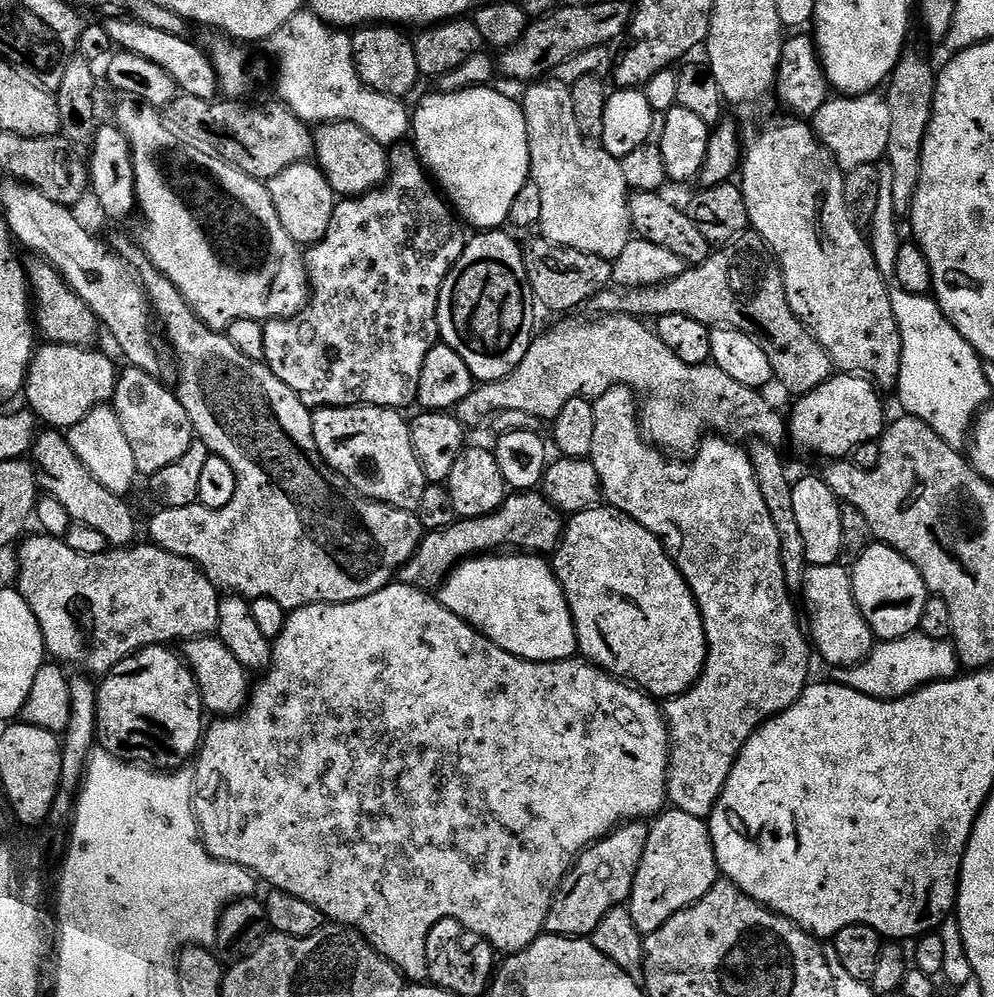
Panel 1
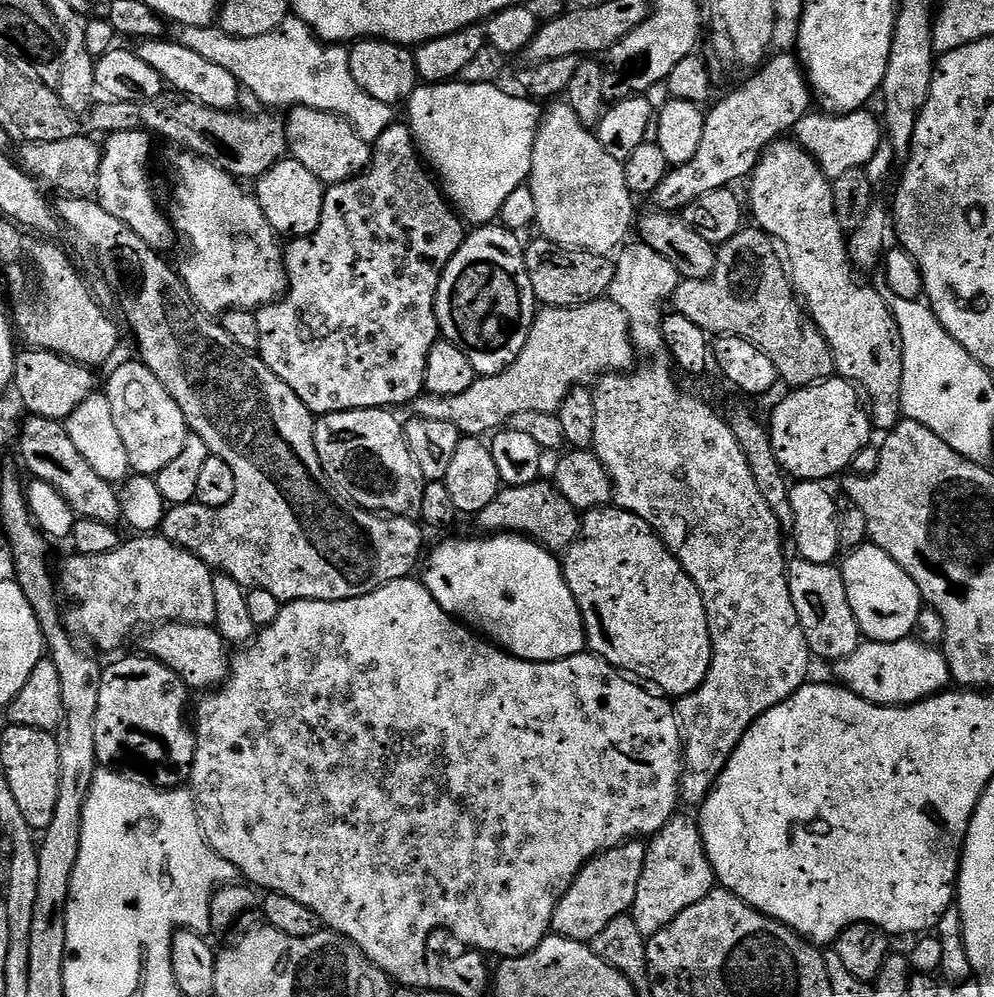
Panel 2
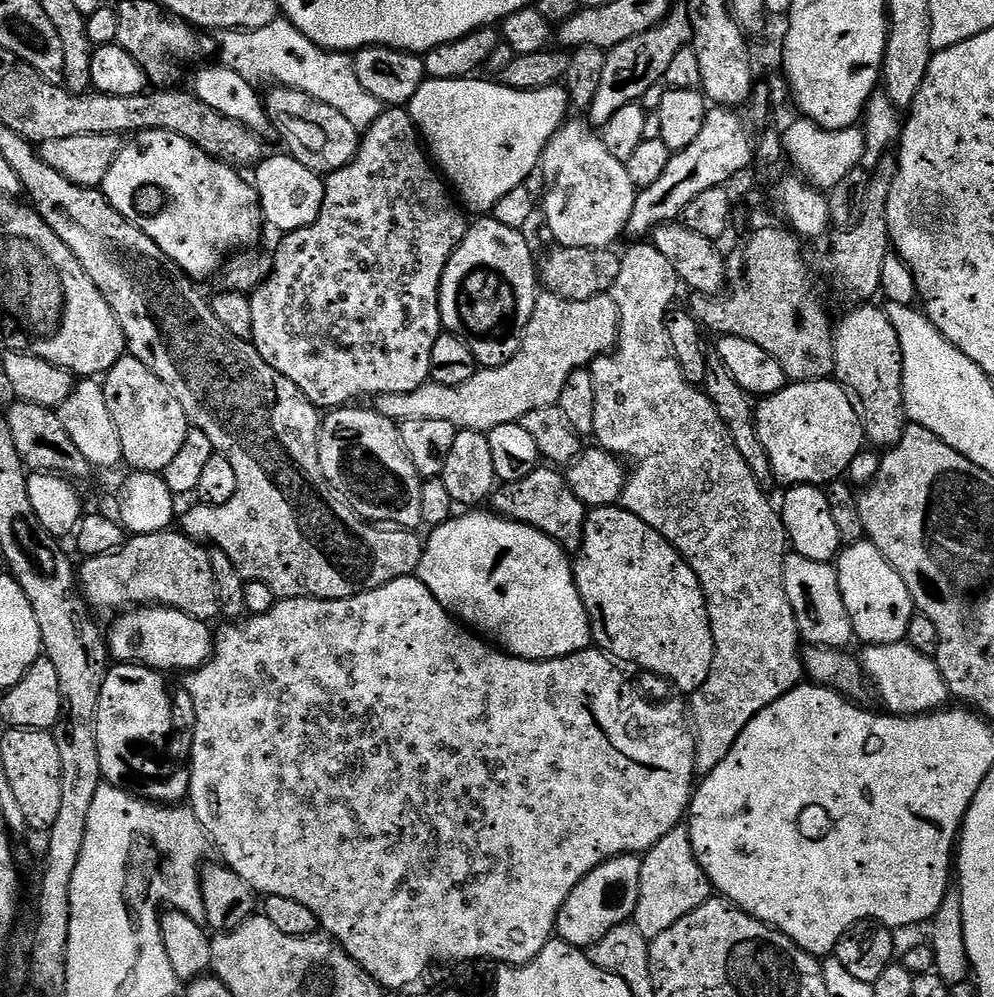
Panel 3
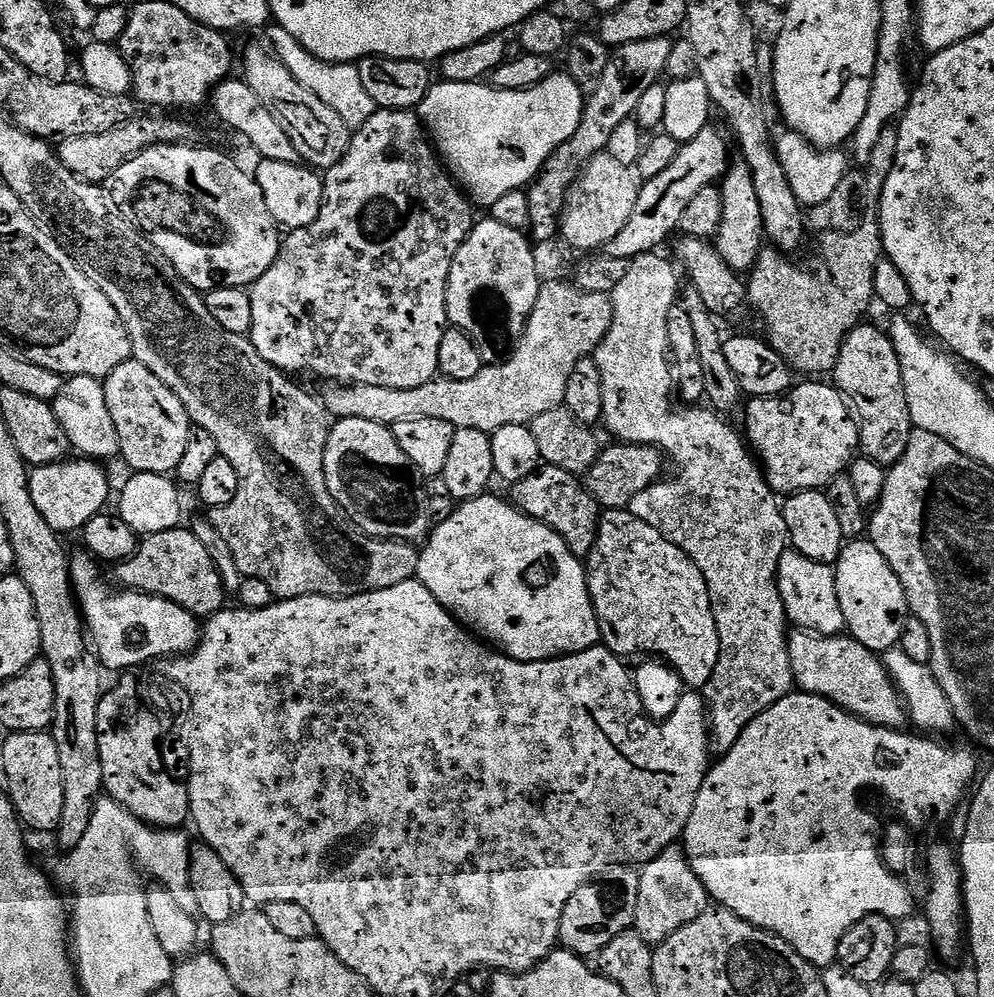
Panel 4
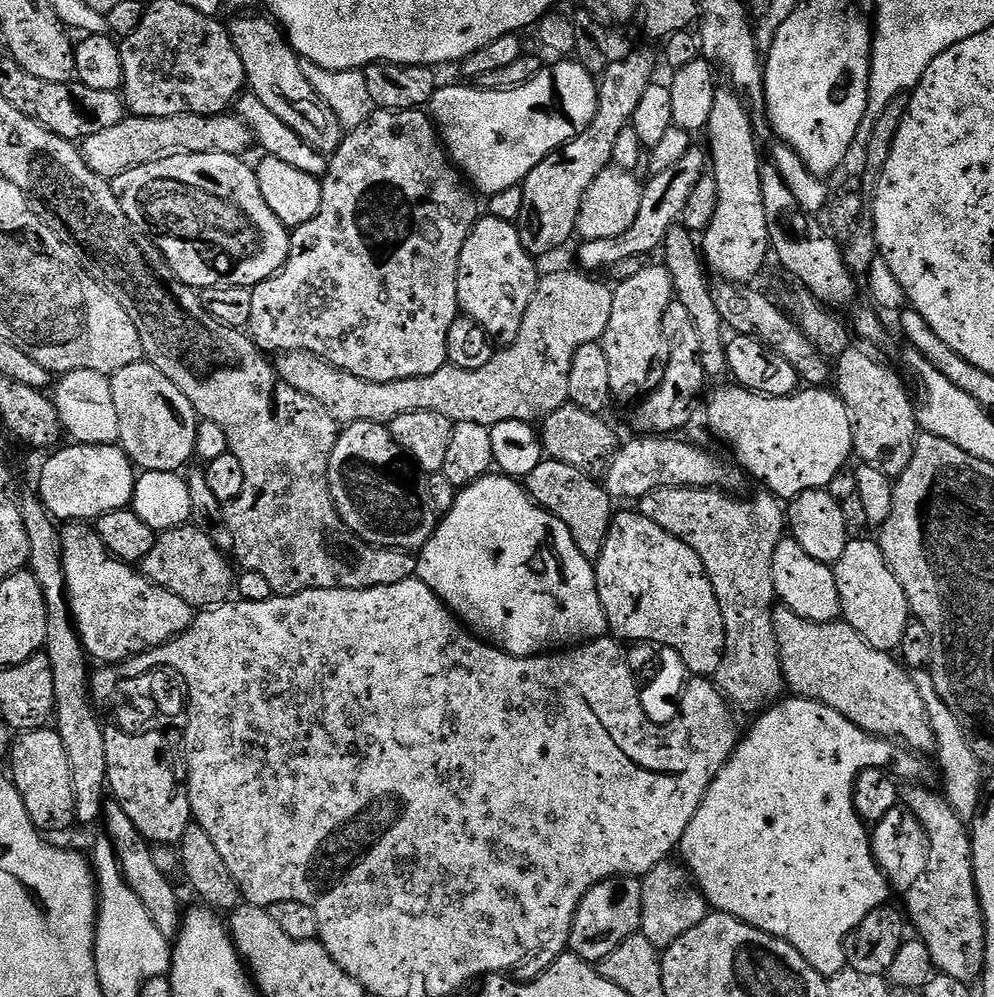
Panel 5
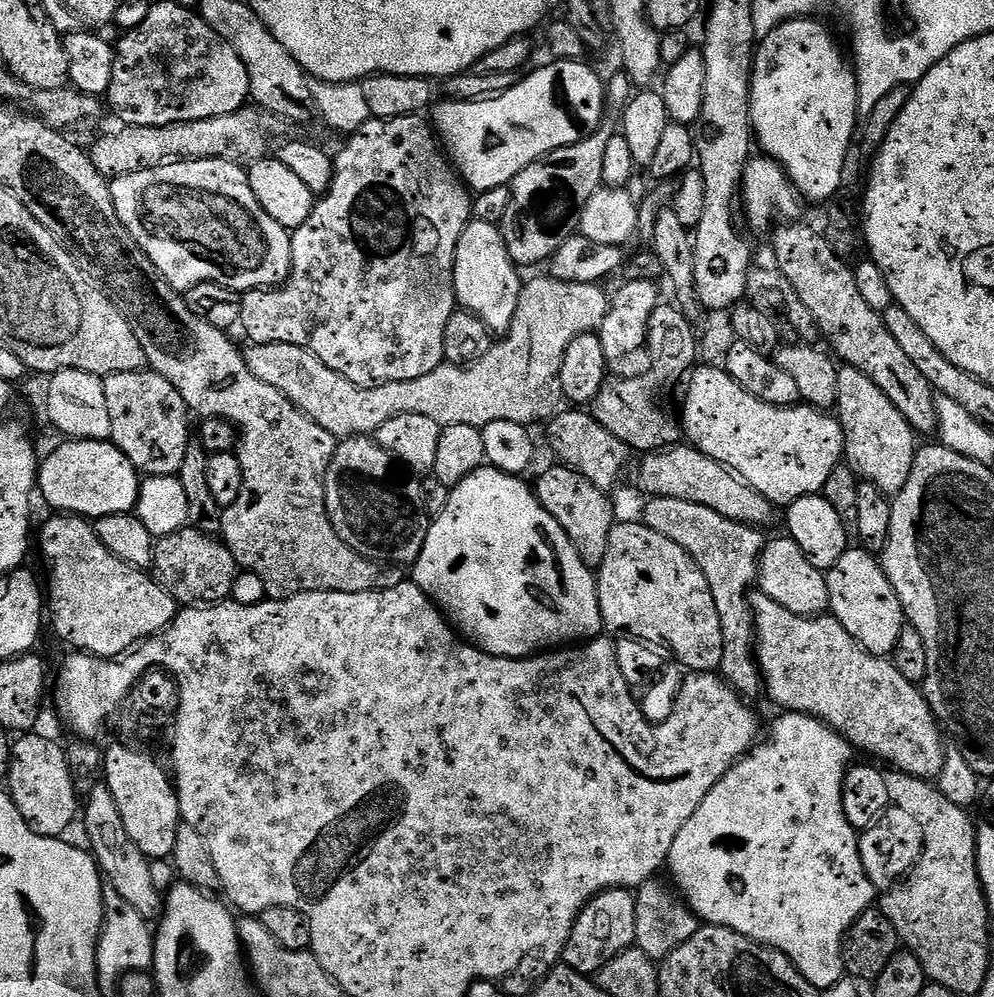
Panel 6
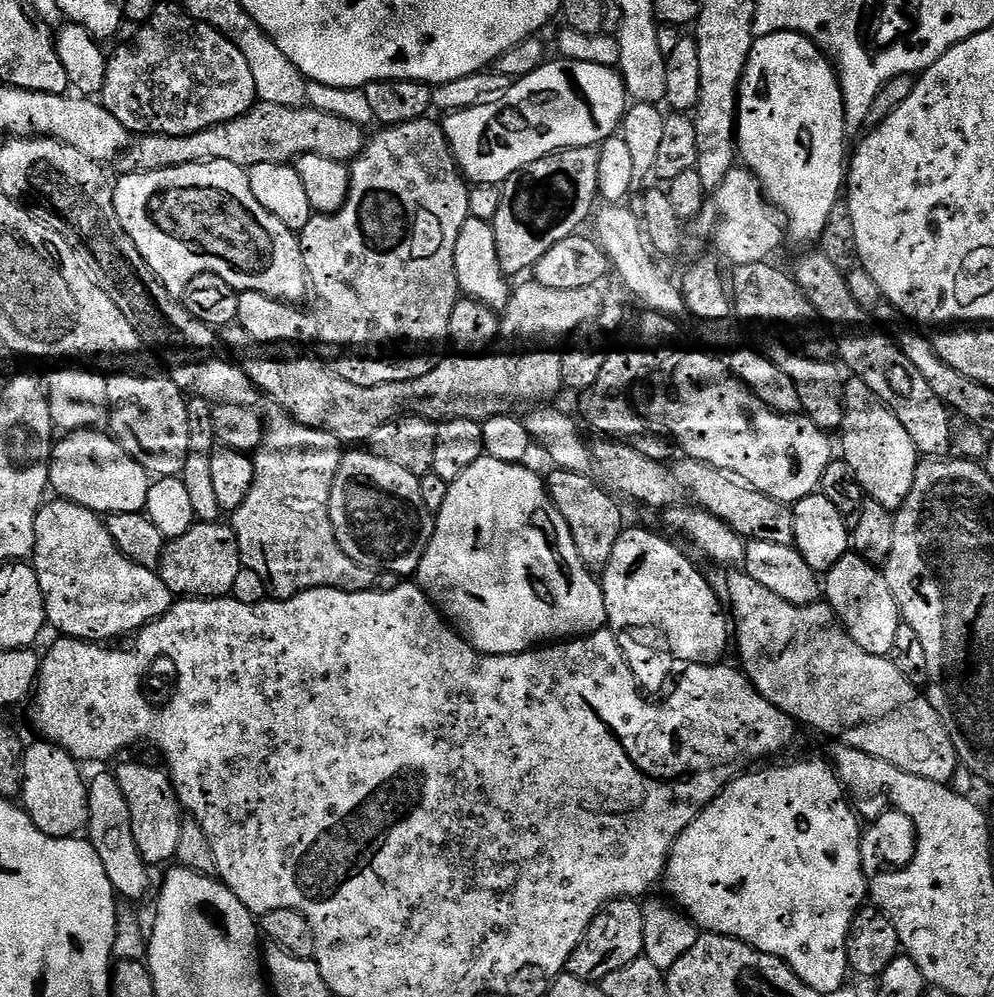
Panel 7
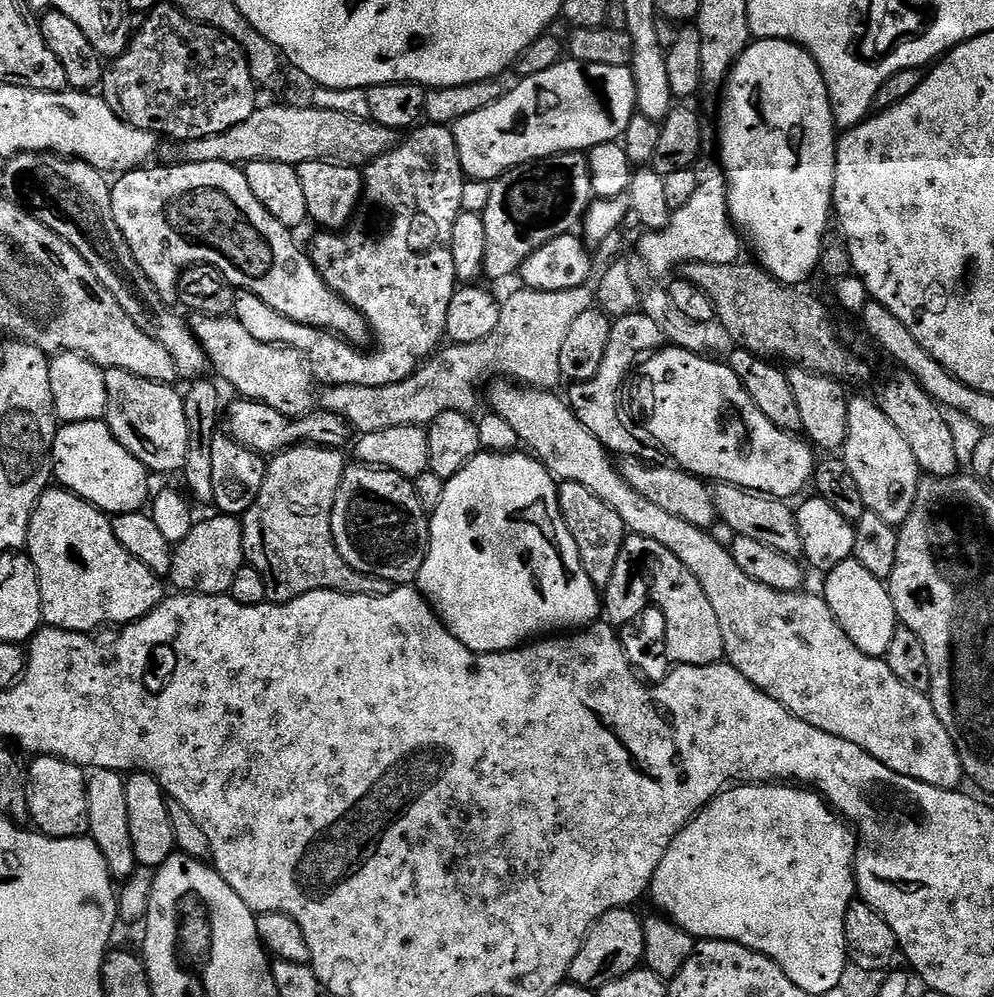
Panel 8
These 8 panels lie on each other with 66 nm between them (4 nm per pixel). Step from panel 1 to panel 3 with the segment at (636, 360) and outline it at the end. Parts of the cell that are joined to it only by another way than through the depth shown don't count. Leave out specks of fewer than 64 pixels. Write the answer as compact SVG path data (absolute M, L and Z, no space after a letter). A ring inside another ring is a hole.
M544 290L536 297L534 314L522 338L522 346L510 362L501 368L480 368L459 386L429 382L410 394L375 397L374 408L397 422L434 418L437 422L450 422L458 430L487 434L494 430L494 426L517 423L530 414L530 410L559 405L566 378L570 378L572 372L587 369L599 356L607 356L616 347L619 334L620 315L611 295L572 301Z

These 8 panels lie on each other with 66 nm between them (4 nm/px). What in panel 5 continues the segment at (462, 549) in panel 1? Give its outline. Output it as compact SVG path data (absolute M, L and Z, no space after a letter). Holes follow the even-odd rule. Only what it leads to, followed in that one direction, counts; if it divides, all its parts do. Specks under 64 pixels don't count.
M544 458L538 466L534 466L529 476L523 477L522 480L531 503L535 504L537 509L547 512L557 525L564 524L565 530L572 535L577 550L588 562L595 562L599 558L608 533L608 525L614 515L608 493L597 481L595 484L592 478L591 475L574 470L572 466Z

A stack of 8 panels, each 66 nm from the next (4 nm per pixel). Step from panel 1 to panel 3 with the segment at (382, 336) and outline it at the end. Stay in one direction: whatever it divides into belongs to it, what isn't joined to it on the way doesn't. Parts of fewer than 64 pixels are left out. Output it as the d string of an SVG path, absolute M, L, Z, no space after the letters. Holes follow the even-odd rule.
M392 106L387 110L381 111L379 118L363 133L360 149L356 151L355 160L352 160L346 166L342 166L337 172L327 173L326 179L324 180L324 201L322 202L322 210L318 214L316 221L308 228L287 233L287 235L281 239L284 241L277 246L276 257L273 255L270 260L268 277L260 283L259 287L257 287L250 296L252 301L250 310L254 317L254 334L250 341L251 344L256 347L258 354L262 354L262 358L267 364L274 366L274 370L278 374L290 378L290 382L294 382L298 386L298 390L302 390L306 394L306 398L313 406L321 410L335 410L351 405L353 402L359 401L356 400L359 396L375 398L378 396L385 396L386 394L410 394L412 390L418 390L418 386L429 383L430 353L434 350L434 342L438 342L438 338L442 335L442 325L440 322L440 283L442 282L442 274L446 270L446 266L450 262L454 250L464 241L464 235L466 235L470 227L469 221L464 221L464 216L460 213L459 207L461 208L461 205L454 199L453 193L450 191L449 185L446 183L443 175L434 167L433 161L430 159L429 153L422 143L420 131L416 128L416 123L412 120L411 114L400 106Z

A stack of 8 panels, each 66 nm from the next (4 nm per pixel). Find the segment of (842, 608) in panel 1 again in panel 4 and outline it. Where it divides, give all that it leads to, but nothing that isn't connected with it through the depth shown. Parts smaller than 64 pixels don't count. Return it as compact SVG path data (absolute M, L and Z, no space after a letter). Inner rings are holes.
M785 550L778 562L776 585L784 603L784 615L797 629L821 636L838 636L845 631L833 565L814 562L814 558L806 558L806 554L795 550Z

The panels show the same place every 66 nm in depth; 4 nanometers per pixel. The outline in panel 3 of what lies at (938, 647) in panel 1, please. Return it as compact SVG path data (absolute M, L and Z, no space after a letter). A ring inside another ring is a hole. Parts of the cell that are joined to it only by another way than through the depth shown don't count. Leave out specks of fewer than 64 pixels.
M901 642L898 644L870 644L870 645L867 645L867 647L863 649L863 651L864 653L862 654L859 653L859 656L858 656L863 675L867 677L867 679L870 681L870 684L871 684L870 679L872 679L872 684L874 687L876 687L876 692L878 695L880 695L881 702L885 704L885 706L883 705L883 707L887 709L887 711L891 713L891 715L927 716L929 712L934 712L934 711L943 709L945 705L949 703L950 693L949 693L948 687L946 686L946 678L942 678L942 674L938 670L938 666L936 665L935 659L933 659L933 657L927 656L926 654L919 653L918 650L914 648L914 646L908 644L907 642Z

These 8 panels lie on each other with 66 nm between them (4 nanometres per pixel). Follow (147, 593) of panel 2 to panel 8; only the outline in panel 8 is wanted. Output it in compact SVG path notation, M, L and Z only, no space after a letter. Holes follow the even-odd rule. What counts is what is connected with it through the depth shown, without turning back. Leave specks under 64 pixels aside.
M215 514L209 520L193 523L190 534L182 538L182 542L172 549L172 565L167 579L173 584L175 591L180 594L193 596L223 596L231 593L234 574L245 567L244 558L244 526L237 517Z

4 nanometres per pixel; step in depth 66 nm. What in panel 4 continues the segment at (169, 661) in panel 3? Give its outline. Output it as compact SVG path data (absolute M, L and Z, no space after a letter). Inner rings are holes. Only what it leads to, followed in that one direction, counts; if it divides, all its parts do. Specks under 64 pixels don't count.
M83 555L71 557L72 587L76 593L80 610L84 614L84 622L92 641L92 647L95 648L96 655L99 656L101 665L105 669L133 668L136 670L141 666L151 664L153 660L185 655L200 643L202 624L194 614L190 614L182 606L170 602L165 596L150 596L147 592L121 590L111 583L108 585L100 577L101 565L91 555Z

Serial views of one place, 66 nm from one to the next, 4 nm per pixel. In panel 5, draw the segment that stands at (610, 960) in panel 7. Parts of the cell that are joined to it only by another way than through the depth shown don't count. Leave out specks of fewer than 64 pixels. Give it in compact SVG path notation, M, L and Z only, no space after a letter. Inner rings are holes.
M636 878L603 880L591 888L580 900L572 916L568 931L568 948L571 955L583 962L599 962L640 926L641 881Z

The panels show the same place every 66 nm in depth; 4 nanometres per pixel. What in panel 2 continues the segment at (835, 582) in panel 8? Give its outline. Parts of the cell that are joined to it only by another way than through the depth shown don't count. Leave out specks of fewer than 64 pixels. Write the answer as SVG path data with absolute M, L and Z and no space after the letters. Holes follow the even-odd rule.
M865 542L860 548L851 549L843 560L846 598L850 598L850 610L858 622L861 637L868 642L898 642L909 639L913 635L915 622L922 609L920 591L918 586L914 586L914 578L910 578L910 574L906 574L906 570L902 570L902 566L898 566L898 562L890 558L890 554L886 554L886 550L871 542Z

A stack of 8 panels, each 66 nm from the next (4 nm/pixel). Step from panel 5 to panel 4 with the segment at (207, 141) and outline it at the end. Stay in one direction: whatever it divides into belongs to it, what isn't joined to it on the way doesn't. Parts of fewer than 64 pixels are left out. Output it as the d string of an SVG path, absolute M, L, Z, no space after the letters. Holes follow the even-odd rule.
M154 114L158 116L141 115L122 126L114 126L114 130L106 130L106 134L86 134L82 138L60 140L58 151L60 161L78 178L89 184L103 185L111 181L114 170L126 161L133 160L140 153L159 144L188 144L196 128L179 120L176 114Z

